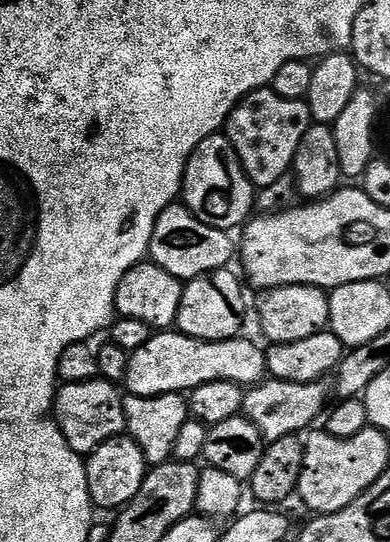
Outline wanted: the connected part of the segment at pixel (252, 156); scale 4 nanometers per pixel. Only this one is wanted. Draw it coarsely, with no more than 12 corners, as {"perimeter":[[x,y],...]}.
{"perimeter":[[268,87],[239,101],[223,134],[254,189],[291,172],[305,100]]}

